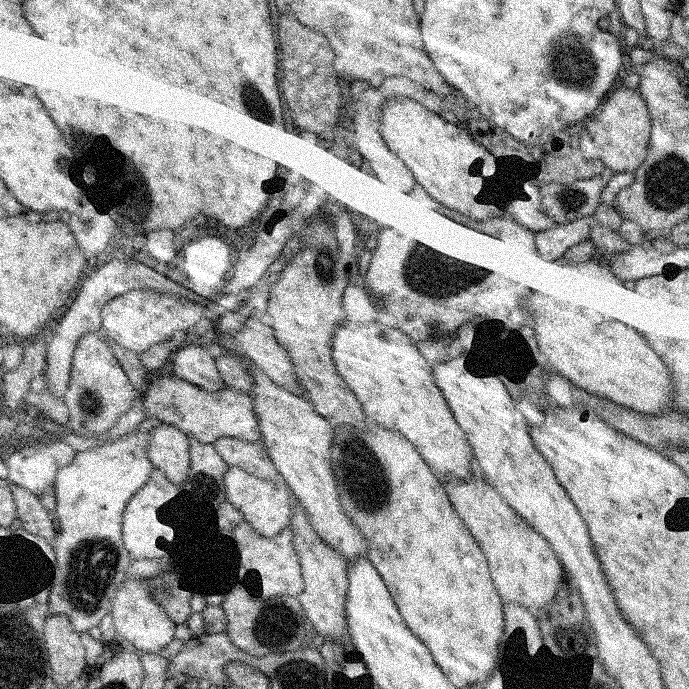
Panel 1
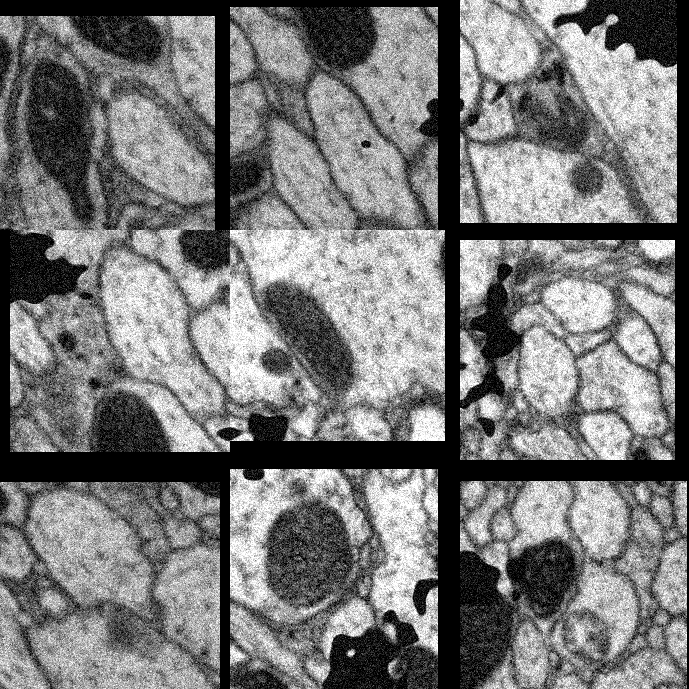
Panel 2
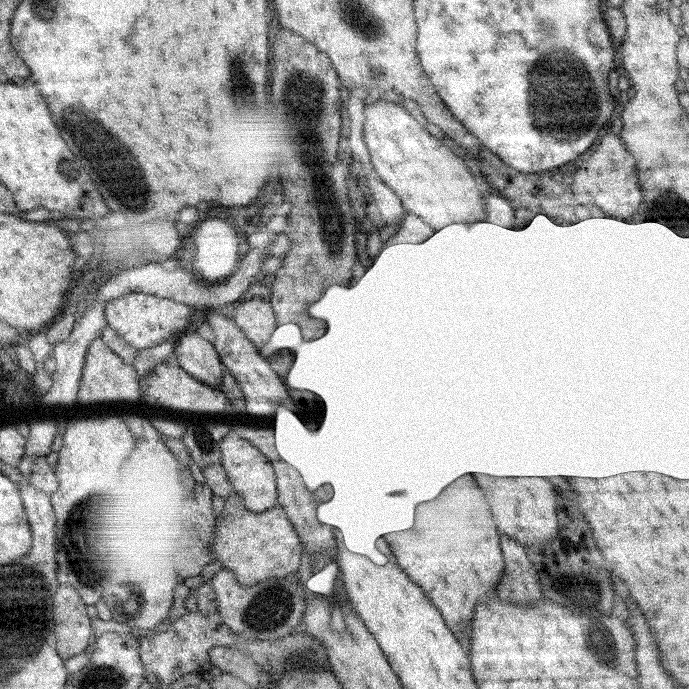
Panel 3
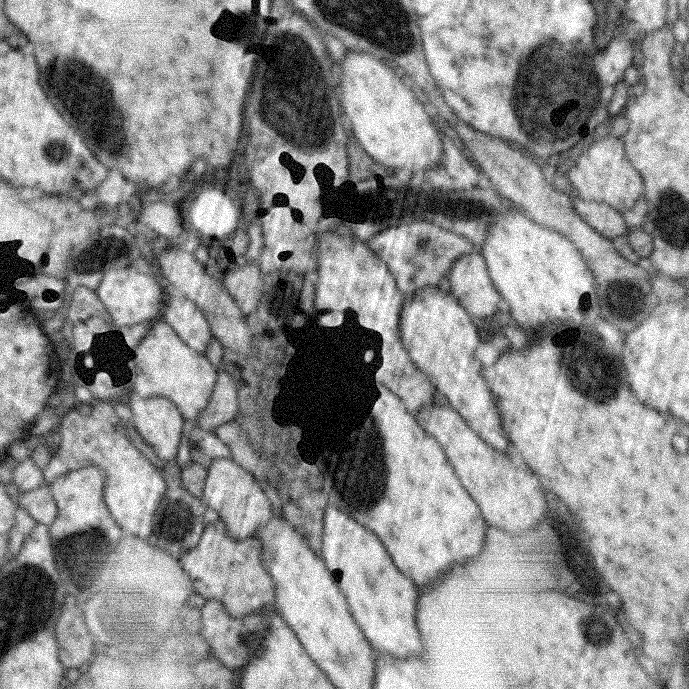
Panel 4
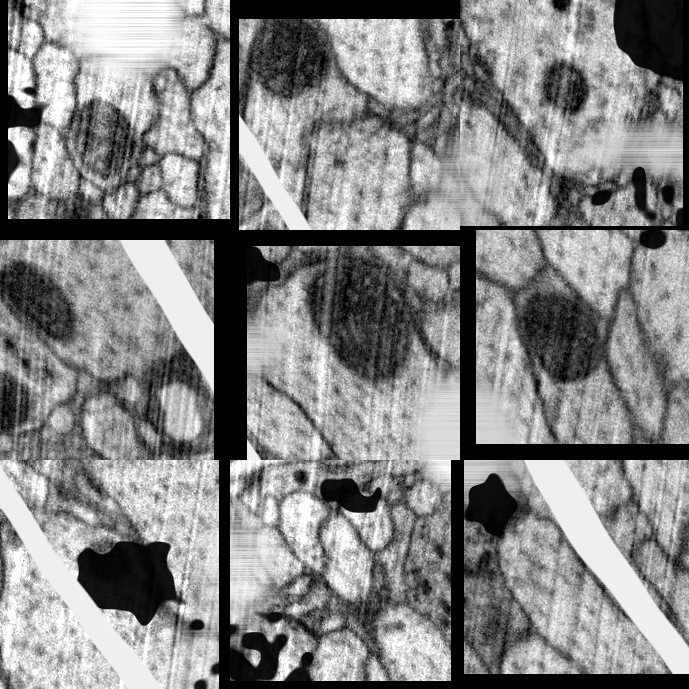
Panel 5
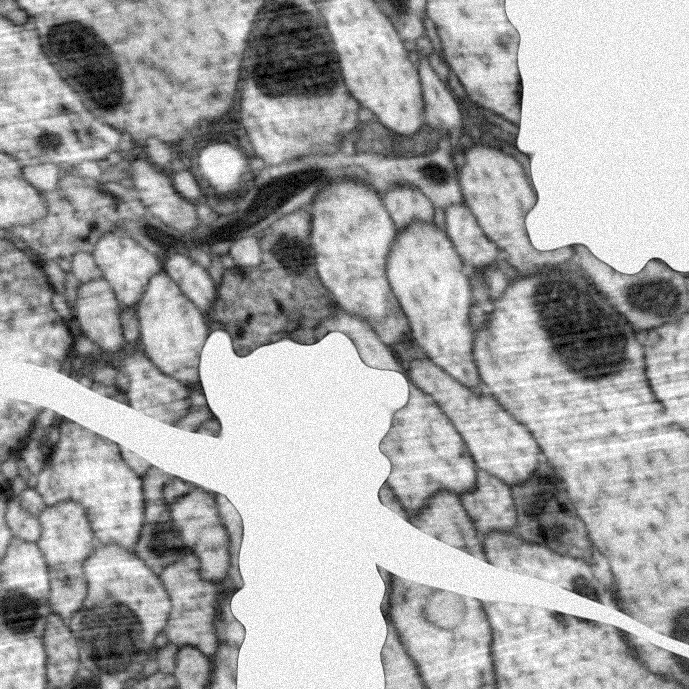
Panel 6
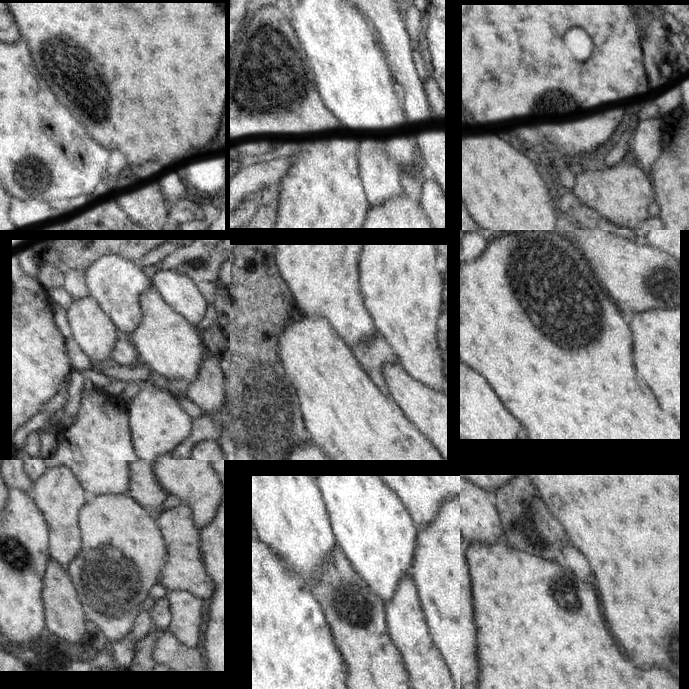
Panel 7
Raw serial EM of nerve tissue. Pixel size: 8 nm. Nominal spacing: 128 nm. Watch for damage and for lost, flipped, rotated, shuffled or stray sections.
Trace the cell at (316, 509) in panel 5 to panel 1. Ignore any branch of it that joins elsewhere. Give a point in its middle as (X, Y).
(138, 320)

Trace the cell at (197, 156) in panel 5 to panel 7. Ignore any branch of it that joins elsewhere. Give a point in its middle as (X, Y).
(185, 570)

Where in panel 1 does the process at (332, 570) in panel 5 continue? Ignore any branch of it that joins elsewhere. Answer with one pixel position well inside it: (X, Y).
(212, 416)

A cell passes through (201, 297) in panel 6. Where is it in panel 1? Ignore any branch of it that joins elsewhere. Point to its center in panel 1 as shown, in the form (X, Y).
(195, 365)

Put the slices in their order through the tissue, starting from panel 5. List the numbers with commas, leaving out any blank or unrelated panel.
5, 7, 6, 4, 2, 3, 1

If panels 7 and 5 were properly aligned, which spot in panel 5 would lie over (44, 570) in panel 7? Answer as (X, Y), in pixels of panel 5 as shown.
(40, 136)

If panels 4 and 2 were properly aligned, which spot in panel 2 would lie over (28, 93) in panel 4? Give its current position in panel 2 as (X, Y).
(242, 304)

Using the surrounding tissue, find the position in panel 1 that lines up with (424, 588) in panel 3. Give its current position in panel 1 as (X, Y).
(420, 628)

